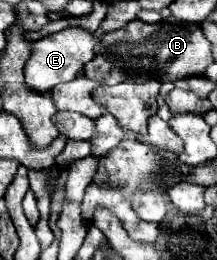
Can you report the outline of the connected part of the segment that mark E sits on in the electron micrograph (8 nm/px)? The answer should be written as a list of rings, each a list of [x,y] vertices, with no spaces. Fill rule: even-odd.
[[[68,27],[64,31],[58,31],[48,37],[38,39],[38,41],[32,41],[32,55],[24,67],[26,85],[36,93],[48,93],[54,85],[72,81],[76,75],[82,73],[84,63],[94,57],[96,43],[98,43],[98,39],[80,27]]]

